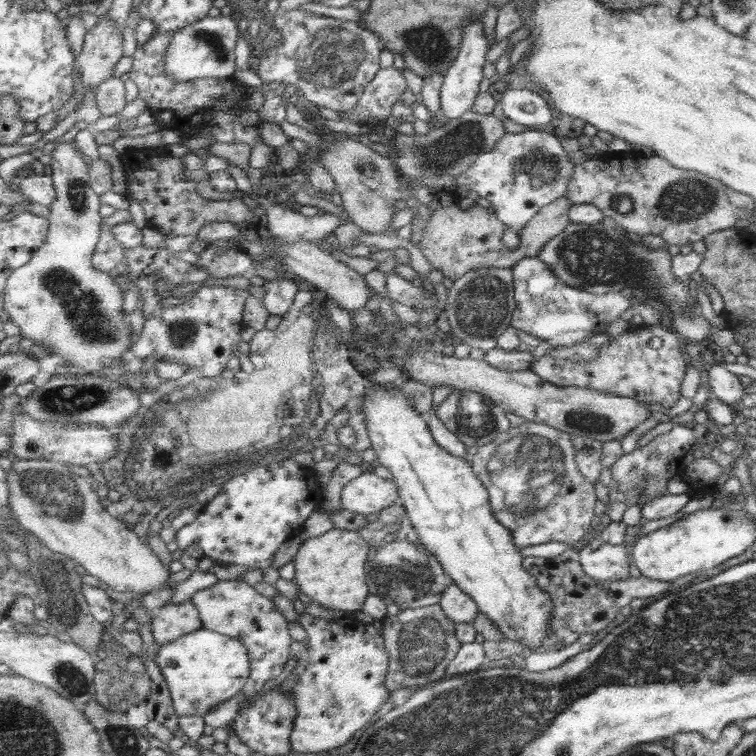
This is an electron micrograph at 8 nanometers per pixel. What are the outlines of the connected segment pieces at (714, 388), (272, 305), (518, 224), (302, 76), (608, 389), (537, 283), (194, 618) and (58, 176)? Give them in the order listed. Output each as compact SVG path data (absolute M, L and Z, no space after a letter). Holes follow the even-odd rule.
M711 362L707 370L707 386L710 396L727 405L739 404L743 394L743 386L737 379L737 375L727 371L721 364Z
M293 279L267 280L262 286L265 291L262 300L271 315L283 316L293 306L293 300L299 292L299 286Z
M531 128L520 134L505 134L495 146L467 169L463 176L454 180L454 188L475 191L479 197L491 204L491 210L505 224L501 242L507 250L519 246L519 230L541 207L563 197L573 164L558 137L545 132L543 128Z
M278 7L273 16L273 28L281 34L281 38L273 49L268 49L266 55L260 57L256 74L267 83L281 82L285 85L294 85L307 101L317 107L327 107L340 114L352 110L360 102L367 86L382 70L379 64L381 52L384 50L382 40L358 22L317 16L300 7L291 10Z
M641 324L599 345L595 357L591 357L589 361L563 359L545 354L532 359L530 370L555 386L589 387L605 393L631 397L642 403L655 402L665 410L672 408L681 397L681 381L688 365L683 344L680 336L671 329L662 328L661 325ZM653 337L661 340L659 348L649 347L648 342Z
M535 257L523 258L510 268L514 309L509 324L518 332L535 337L552 348L578 344L585 337L604 332L604 326L629 307L627 292L607 291L596 295L557 280L549 266Z
M193 603L168 604L154 613L151 622L153 636L162 646L204 627L200 611Z
M74 140L57 144L51 154L51 178L58 196L49 207L49 236L27 265L12 272L3 292L3 308L25 338L37 345L48 343L46 346L49 351L65 358L67 366L74 366L87 374L101 373L105 368L119 366L121 360L126 362L137 333L129 330L131 326L125 322L128 317L123 308L126 286L116 273L101 271L93 265L93 254L101 240L104 218L100 211L101 198L90 186L90 166L83 160L83 153Z

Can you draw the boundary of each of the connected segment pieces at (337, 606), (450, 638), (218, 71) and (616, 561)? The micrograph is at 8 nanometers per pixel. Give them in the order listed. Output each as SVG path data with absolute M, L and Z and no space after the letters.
M332 529L323 536L311 538L300 546L298 553L293 558L296 565L297 586L311 601L317 602L322 607L333 610L337 615L362 611L370 594L368 584L368 557L371 544L361 536L360 531Z
M441 604L417 609L402 610L382 621L385 646L390 654L390 670L386 685L390 691L409 686L433 686L448 676L448 667L456 660L462 642L457 638L457 625L444 612Z
M224 12L217 17L205 17L173 33L165 51L165 75L178 82L198 79L226 80L233 78L235 70L235 46L241 35L234 13Z
M595 538L576 551L582 572L597 581L614 582L629 578L625 545L613 545Z

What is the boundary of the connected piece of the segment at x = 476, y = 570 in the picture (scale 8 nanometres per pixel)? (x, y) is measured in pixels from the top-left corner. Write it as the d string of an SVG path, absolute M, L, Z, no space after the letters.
M381 386L377 387L375 391L371 390L371 393L364 397L362 412L364 413L368 436L371 440L371 448L377 457L376 463L386 466L393 473L393 481L398 486L401 498L400 502L406 508L407 518L412 521L412 526L418 532L422 547L428 548L432 554L436 556L438 562L444 567L444 571L451 576L454 583L457 583L466 594L471 596L472 600L475 600L479 611L485 612L485 615L495 623L495 627L499 629L502 638L505 640L517 640L519 644L525 645L525 648L526 646L530 648L530 644L533 643L535 649L542 649L543 639L545 639L545 635L549 634L549 619L551 619L549 598L532 580L532 576L524 570L523 556L520 555L519 548L512 542L511 532L507 530L507 528L501 526L501 523L497 522L496 518L493 518L491 507L488 504L488 494L485 490L484 482L477 476L476 471L472 467L472 461L465 459L465 457L453 455L453 453L449 453L445 447L441 447L441 445L437 443L436 438L433 437L427 415L423 415L421 412L417 411L415 401L413 401L407 393L403 393L397 386L389 388Z

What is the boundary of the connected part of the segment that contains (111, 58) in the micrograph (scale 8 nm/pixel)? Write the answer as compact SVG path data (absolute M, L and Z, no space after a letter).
M103 14L85 38L82 56L76 60L83 87L91 86L94 93L107 79L113 77L117 63L123 58L123 40L117 24Z

